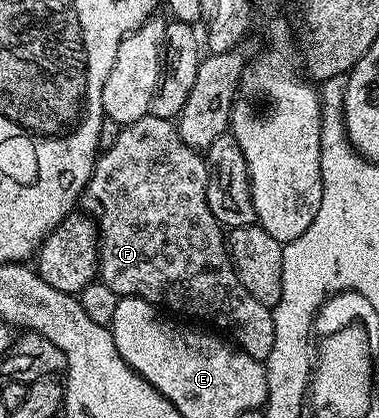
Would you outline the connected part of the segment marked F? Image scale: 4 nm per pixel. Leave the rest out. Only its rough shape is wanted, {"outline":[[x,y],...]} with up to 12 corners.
{"outline":[[148,113],[80,199],[123,298],[211,318],[265,363],[205,157]]}

